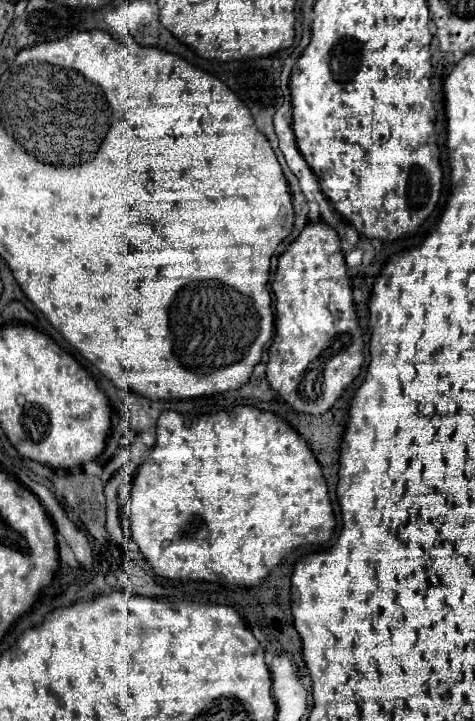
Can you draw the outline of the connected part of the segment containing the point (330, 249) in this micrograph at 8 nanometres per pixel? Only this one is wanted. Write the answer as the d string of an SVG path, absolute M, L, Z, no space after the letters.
M309 222L295 242L279 256L275 280L271 284L275 294L275 338L269 348L267 380L271 388L297 412L323 414L341 392L357 378L363 366L363 332L357 324L353 308L351 282L341 254L339 236L325 222Z

